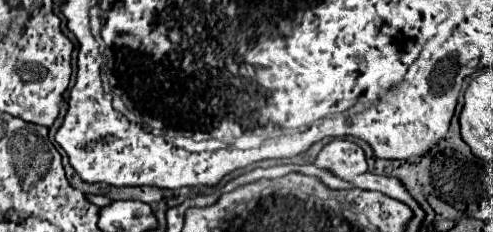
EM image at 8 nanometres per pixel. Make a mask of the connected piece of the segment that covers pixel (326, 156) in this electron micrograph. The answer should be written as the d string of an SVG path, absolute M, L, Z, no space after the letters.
M335 138L319 152L315 164L319 168L329 168L337 176L351 180L357 174L367 172L367 160L361 146L347 138Z

